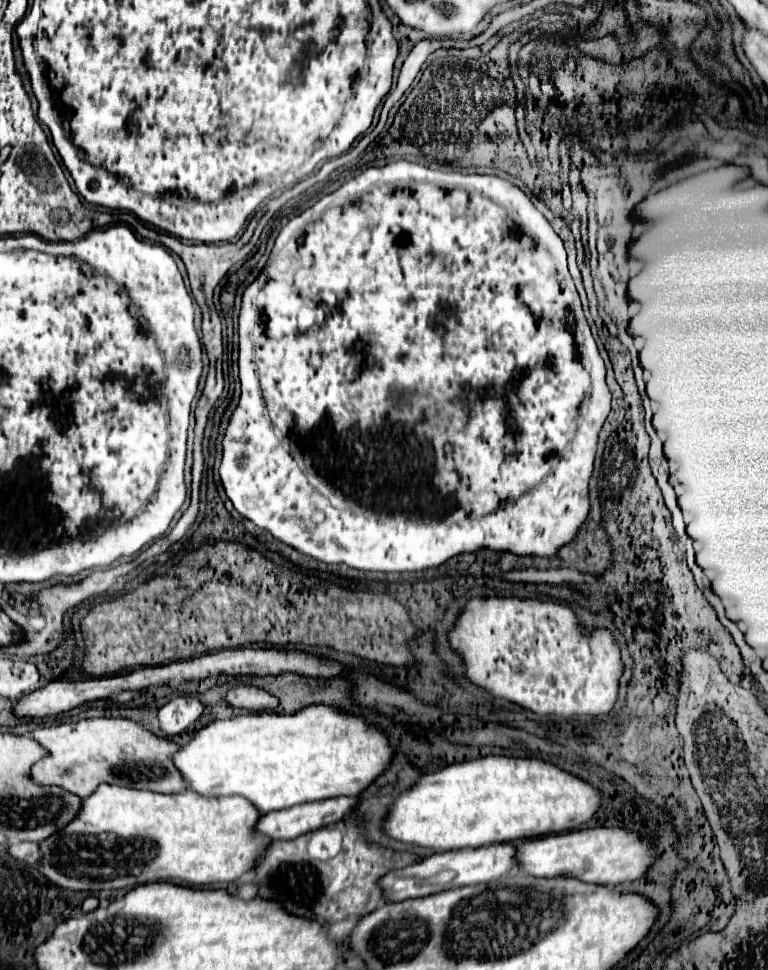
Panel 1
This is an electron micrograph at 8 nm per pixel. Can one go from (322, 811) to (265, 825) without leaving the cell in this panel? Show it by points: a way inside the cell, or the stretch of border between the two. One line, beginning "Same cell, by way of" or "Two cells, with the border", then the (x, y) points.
Same cell, by way of (278, 816)

